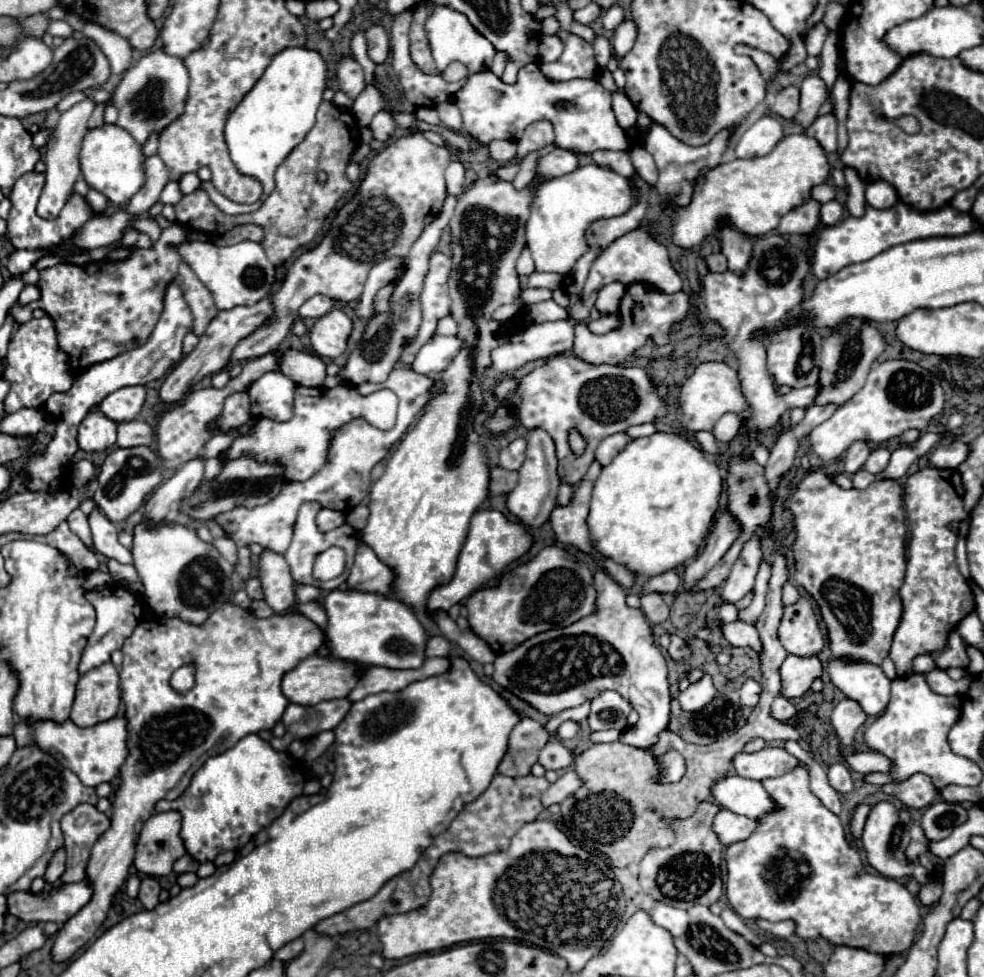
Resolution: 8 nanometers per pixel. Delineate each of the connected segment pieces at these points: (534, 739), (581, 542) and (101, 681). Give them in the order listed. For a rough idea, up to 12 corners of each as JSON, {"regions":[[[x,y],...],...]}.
{"regions":[[[522,718],[498,774],[522,778],[550,740],[542,724]],[[594,460],[570,504],[556,506],[550,524],[558,542],[594,552],[586,526],[600,470]],[[112,662],[80,676],[70,720],[88,728],[120,708]]]}

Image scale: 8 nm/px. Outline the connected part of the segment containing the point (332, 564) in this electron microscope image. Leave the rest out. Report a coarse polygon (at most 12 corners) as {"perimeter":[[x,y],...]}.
{"perimeter":[[344,550],[318,554],[312,576],[320,582],[344,572]]}

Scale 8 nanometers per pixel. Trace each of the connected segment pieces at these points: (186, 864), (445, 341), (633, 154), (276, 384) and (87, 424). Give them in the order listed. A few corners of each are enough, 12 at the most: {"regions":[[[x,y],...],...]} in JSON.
{"regions":[[[188,854],[174,862],[174,872],[194,872],[194,858]],[[436,336],[420,348],[412,370],[440,374],[460,352],[458,336]],[[640,144],[628,150],[632,164],[650,186],[656,184],[658,170],[652,154]],[[266,372],[248,388],[252,416],[292,418],[296,384]],[[92,410],[78,428],[86,452],[116,444],[118,422]]]}

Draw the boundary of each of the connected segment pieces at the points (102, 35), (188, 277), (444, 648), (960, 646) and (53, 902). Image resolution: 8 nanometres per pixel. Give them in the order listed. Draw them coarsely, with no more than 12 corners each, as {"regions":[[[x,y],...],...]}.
{"regions":[[[88,22],[82,32],[110,60],[112,74],[132,66],[126,38]],[[180,264],[180,282],[194,314],[194,334],[202,336],[218,314],[212,294],[188,264]],[[432,636],[426,656],[450,656],[450,642],[444,636]],[[952,632],[948,646],[930,654],[938,668],[966,668],[966,644]],[[92,882],[12,892],[8,912],[64,924],[92,898]]]}

